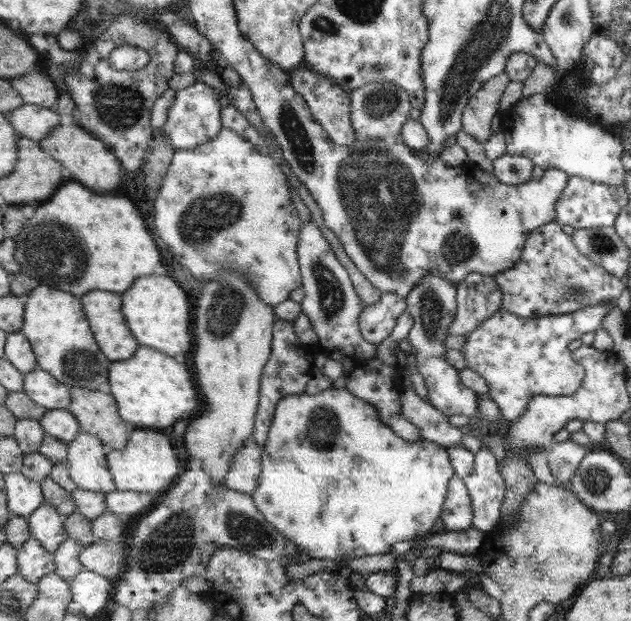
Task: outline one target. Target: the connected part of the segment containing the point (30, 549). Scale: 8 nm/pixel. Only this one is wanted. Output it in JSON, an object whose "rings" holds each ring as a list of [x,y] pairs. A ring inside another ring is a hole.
{"rings":[[[29,537],[17,551],[18,573],[33,584],[37,584],[42,576],[55,570],[55,560],[52,552],[45,550],[43,545]]]}

